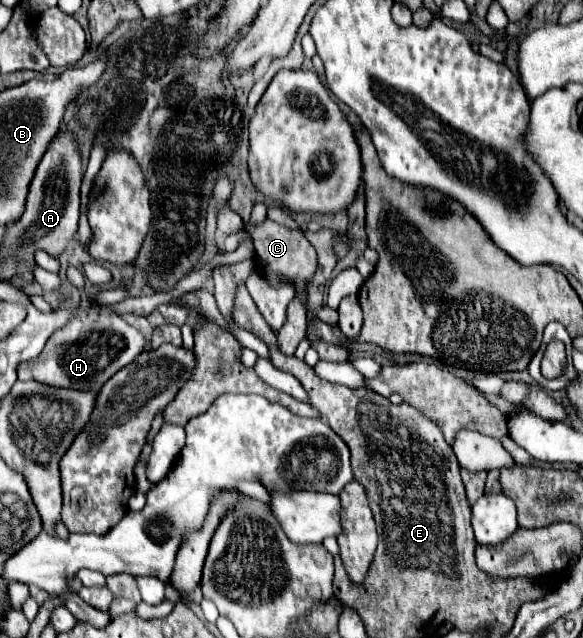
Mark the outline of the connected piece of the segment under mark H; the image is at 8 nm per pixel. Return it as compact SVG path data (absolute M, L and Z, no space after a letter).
M83 296L79 314L61 330L57 330L45 344L43 352L19 366L19 380L35 380L53 388L73 388L81 392L99 392L99 388L123 366L133 362L145 350L145 338L139 330L129 326L117 314L105 314L91 308L89 298Z

